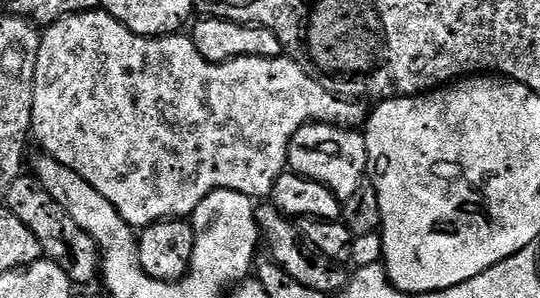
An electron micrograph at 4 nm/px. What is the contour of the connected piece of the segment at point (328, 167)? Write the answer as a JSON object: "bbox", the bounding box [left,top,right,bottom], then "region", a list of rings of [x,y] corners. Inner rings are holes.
{"bbox":[287,123,368,199],"region":[[[312,123],[301,127],[297,135],[293,135],[287,152],[287,163],[290,172],[305,179],[313,179],[329,187],[333,195],[345,199],[365,184],[365,174],[368,172],[367,138],[351,127]]]}

